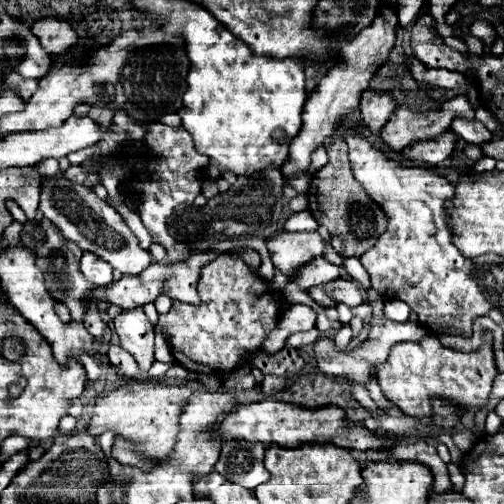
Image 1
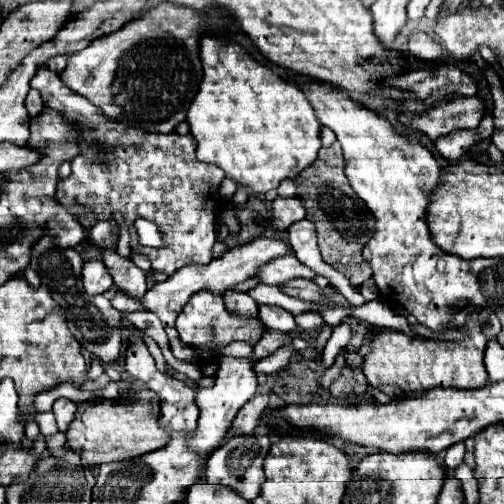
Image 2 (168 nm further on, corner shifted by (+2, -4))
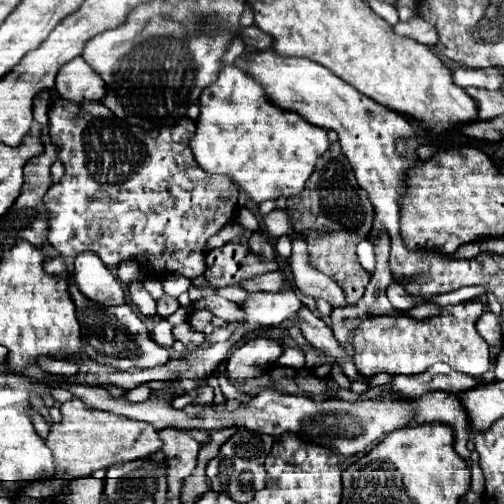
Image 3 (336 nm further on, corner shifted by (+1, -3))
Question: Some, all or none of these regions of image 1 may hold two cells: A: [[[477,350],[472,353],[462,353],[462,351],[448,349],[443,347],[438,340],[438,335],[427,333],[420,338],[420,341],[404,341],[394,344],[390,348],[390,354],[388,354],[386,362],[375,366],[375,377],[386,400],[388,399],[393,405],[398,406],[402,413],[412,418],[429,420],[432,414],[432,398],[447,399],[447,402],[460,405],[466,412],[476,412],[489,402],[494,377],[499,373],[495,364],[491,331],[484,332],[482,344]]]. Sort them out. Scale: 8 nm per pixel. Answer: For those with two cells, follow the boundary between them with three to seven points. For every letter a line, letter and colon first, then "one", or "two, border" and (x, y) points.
A: one

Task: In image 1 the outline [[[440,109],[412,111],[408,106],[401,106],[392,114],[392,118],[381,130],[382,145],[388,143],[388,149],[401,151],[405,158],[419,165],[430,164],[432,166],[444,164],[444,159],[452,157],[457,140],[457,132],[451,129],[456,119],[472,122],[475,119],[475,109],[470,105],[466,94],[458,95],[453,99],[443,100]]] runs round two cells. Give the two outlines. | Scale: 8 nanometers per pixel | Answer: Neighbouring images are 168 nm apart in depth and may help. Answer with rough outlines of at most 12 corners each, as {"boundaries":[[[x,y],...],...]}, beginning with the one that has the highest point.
{"boundaries":[[[466,94],[440,109],[401,106],[381,130],[382,145],[402,151],[451,128],[472,122]],[[449,128],[401,151],[419,165],[444,164],[452,157],[457,132]]]}

